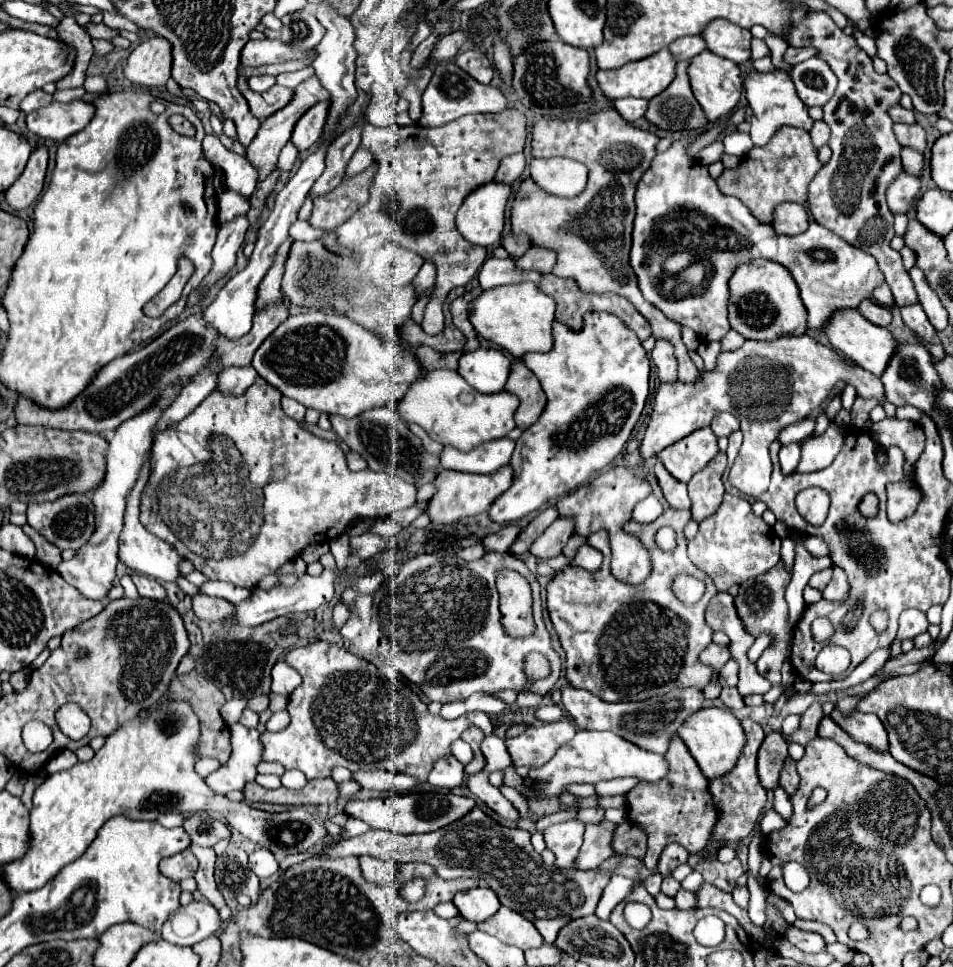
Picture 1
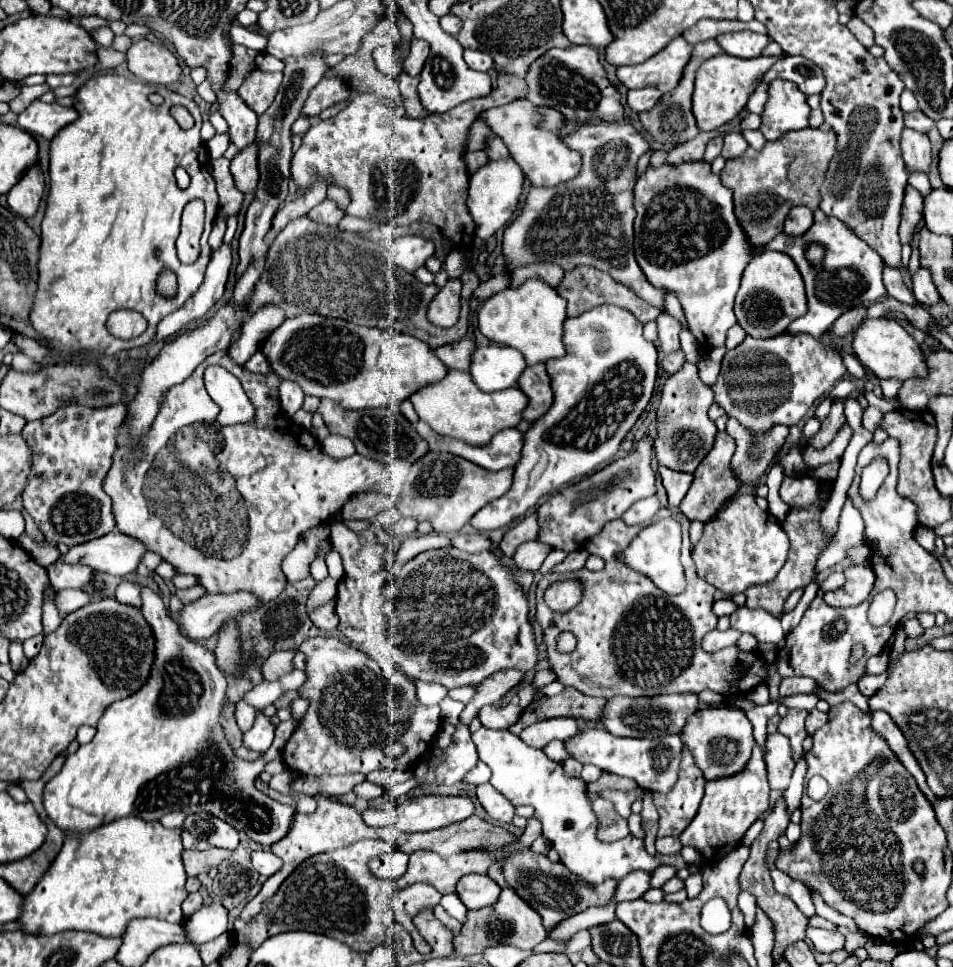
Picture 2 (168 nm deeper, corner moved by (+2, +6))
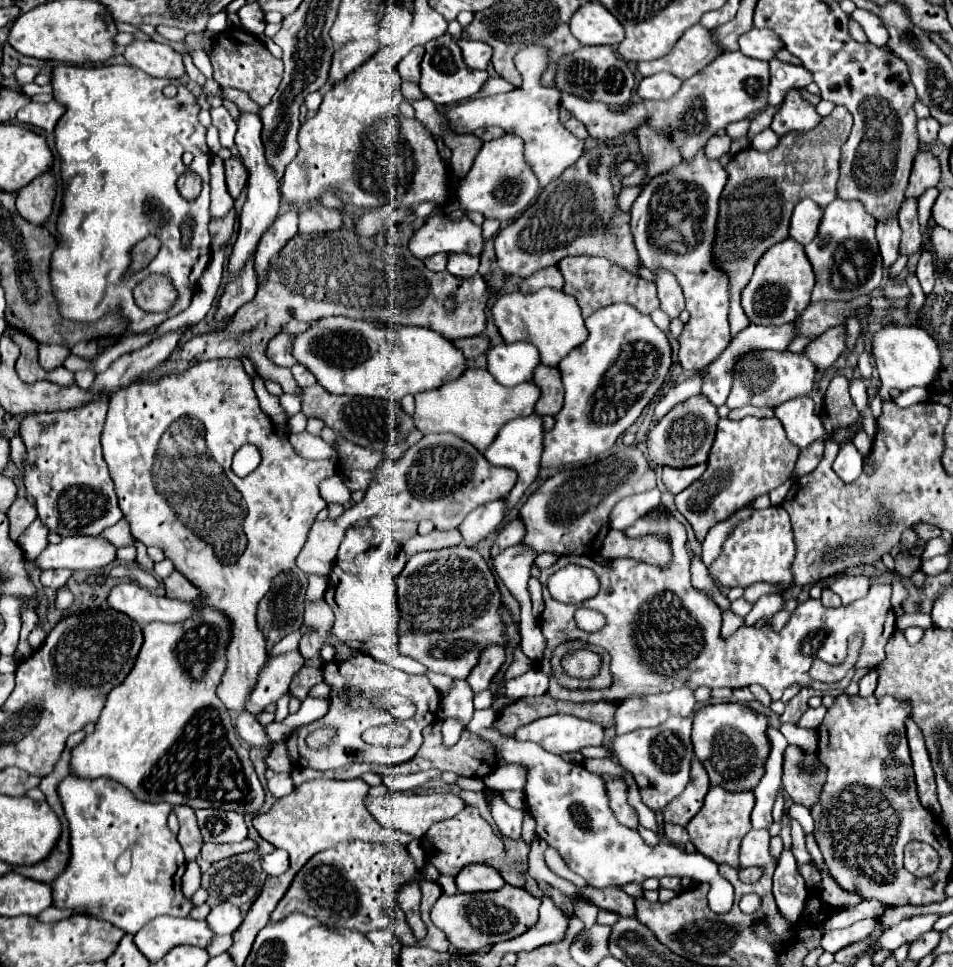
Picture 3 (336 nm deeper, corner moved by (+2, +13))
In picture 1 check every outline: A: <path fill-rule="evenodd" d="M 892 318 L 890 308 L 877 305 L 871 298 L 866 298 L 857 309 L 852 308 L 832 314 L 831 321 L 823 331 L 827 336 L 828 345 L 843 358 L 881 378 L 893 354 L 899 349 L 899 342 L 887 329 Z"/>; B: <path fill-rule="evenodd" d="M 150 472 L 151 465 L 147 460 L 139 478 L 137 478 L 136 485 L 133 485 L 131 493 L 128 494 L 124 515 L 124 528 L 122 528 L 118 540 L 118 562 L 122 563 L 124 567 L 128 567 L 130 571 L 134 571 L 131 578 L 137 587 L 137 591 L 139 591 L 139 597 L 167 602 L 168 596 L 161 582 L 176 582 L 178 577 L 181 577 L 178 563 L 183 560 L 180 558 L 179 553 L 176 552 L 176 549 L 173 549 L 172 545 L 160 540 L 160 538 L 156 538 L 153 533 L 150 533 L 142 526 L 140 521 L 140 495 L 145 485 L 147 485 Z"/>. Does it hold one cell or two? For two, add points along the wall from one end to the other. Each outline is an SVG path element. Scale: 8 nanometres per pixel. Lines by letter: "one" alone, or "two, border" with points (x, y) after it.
A: two, border (856, 310), (874, 324), (886, 327)
B: two, border (134, 574), (145, 575), (160, 582)

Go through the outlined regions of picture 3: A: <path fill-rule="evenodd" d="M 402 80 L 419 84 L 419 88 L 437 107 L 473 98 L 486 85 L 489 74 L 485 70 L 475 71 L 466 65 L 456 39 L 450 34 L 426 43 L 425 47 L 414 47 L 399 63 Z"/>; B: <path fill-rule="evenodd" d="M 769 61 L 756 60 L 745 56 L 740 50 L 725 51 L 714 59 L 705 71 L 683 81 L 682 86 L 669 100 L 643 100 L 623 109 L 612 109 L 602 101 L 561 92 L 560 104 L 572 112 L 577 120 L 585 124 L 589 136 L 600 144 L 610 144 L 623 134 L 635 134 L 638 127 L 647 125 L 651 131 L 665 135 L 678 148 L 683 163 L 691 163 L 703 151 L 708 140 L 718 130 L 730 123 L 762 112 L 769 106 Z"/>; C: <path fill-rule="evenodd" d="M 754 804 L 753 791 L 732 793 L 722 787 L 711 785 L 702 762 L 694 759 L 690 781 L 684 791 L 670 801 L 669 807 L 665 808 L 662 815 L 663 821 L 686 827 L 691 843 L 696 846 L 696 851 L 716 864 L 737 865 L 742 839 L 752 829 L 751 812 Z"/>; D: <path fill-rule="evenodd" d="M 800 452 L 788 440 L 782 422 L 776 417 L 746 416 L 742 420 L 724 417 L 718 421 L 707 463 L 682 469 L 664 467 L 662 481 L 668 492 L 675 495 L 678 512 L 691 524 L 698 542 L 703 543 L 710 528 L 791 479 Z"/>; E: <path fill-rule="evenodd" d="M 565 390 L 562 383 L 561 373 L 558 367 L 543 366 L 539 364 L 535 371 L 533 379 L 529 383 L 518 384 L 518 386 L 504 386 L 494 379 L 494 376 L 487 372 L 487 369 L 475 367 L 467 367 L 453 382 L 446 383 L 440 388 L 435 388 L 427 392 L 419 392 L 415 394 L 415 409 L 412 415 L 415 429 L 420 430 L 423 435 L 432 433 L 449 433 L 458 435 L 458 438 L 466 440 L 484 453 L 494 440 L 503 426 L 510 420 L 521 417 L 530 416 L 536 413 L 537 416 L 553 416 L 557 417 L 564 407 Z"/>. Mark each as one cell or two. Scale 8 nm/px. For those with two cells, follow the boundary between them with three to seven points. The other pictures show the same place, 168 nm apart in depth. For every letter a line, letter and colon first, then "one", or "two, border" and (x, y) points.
A: two, border (425, 47), (420, 63), (419, 83)
B: one
C: two, border (711, 785), (705, 794), (703, 804), (686, 826)
D: two, border (707, 463), (703, 473), (675, 495)
E: two, border (531, 381), (540, 391), (539, 398), (534, 404), (535, 412)

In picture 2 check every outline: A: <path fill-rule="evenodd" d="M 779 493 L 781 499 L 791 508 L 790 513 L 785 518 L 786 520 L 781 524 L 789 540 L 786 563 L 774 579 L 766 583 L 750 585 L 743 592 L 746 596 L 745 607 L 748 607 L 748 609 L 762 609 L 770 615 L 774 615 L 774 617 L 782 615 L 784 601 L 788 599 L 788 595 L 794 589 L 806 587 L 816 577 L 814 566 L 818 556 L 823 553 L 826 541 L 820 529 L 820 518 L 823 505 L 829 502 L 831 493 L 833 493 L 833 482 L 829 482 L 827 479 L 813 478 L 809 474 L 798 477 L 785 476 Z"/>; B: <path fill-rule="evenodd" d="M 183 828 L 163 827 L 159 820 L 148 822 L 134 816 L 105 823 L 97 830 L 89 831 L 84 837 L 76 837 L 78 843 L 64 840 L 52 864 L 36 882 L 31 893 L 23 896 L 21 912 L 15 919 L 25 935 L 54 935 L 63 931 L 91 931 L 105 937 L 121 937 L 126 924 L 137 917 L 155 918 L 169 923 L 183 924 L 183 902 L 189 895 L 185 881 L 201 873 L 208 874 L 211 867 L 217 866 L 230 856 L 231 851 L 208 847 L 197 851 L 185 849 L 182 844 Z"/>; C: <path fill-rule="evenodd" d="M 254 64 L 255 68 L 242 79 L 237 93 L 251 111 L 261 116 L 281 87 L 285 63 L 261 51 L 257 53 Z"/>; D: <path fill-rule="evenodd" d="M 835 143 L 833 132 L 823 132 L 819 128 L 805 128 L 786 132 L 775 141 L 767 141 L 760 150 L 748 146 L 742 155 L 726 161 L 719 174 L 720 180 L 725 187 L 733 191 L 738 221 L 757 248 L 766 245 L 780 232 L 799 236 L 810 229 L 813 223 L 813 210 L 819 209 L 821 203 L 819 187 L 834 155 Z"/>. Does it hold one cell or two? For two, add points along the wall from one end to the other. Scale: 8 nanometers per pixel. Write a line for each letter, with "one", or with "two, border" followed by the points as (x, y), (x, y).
A: two, border (822, 505), (815, 503), (806, 508), (791, 508)
B: two, border (185, 849), (181, 852), (180, 858), (184, 874), (187, 877)
C: two, border (255, 68), (268, 72), (282, 72)
D: two, border (812, 210), (806, 205), (795, 205), (783, 220), (783, 231)

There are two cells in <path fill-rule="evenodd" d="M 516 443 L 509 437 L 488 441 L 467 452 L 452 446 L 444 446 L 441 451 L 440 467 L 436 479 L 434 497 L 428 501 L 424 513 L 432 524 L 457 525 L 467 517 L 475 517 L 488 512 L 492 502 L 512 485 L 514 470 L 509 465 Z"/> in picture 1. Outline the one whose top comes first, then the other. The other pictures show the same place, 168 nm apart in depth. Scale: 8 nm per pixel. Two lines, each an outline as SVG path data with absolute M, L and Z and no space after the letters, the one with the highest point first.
M509 437L488 441L467 452L452 446L441 451L440 467L443 469L491 475L509 465L516 443Z
M505 465L491 475L466 473L439 467L436 479L432 481L436 488L436 493L428 501L428 507L426 507L424 513L428 515L432 524L441 526L457 525L458 522L465 520L467 517L475 517L488 512L492 502L496 501L496 498L501 493L504 493L511 487L513 477L514 470L512 470L510 465Z

